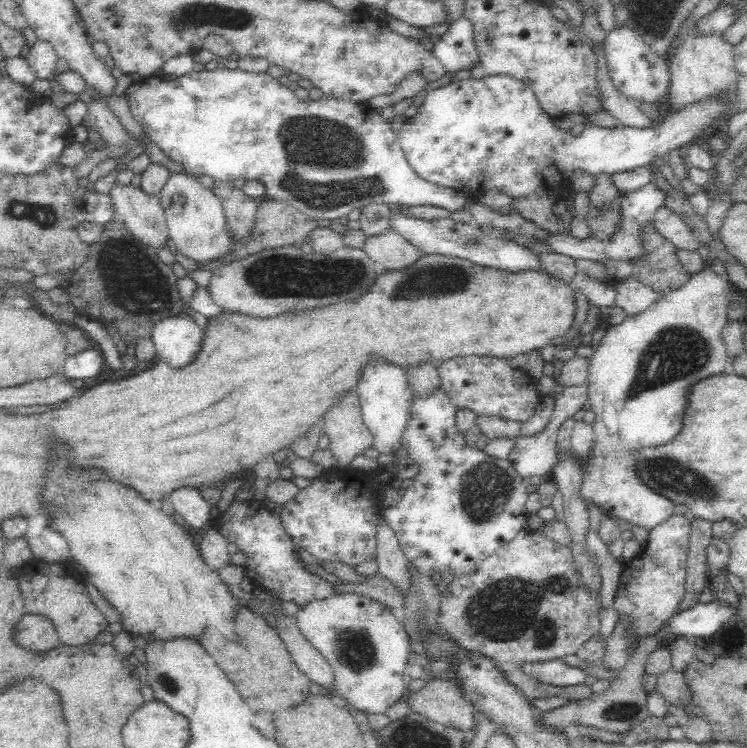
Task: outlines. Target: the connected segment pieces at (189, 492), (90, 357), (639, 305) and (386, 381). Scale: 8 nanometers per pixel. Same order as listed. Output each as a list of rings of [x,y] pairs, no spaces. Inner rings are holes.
[[[180,488],[170,494],[170,502],[175,512],[179,512],[193,528],[203,528],[207,524],[213,526],[213,508],[202,497],[200,490]]]
[[[95,347],[68,356],[59,372],[62,372],[66,378],[82,382],[84,378],[92,378],[92,376],[102,374],[104,366],[103,356]]]
[[[628,277],[617,287],[616,307],[622,308],[626,315],[633,316],[645,312],[658,301],[658,293],[634,277]]]
[[[370,360],[362,368],[362,376],[354,388],[359,396],[362,407],[362,416],[366,428],[370,429],[373,436],[373,447],[379,453],[393,454],[401,448],[400,436],[404,430],[404,424],[408,420],[408,404],[414,392],[407,381],[405,370],[396,364],[390,364],[386,360]]]

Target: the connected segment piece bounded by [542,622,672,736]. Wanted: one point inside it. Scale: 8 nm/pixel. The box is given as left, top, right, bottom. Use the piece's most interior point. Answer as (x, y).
(622, 707)

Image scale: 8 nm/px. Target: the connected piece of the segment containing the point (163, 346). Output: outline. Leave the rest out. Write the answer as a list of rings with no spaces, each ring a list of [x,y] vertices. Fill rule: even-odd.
[[[178,315],[159,320],[151,332],[156,355],[172,368],[190,364],[200,352],[205,331],[189,316]]]

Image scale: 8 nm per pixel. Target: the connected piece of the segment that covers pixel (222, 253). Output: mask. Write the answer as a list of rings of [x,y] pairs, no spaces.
[[[186,173],[172,174],[166,182],[166,186],[162,187],[159,194],[160,203],[165,210],[170,239],[174,241],[180,254],[183,254],[186,258],[192,258],[197,264],[219,260],[219,266],[222,266],[222,262],[231,258],[233,251],[236,250],[237,240],[234,239],[232,231],[228,229],[226,215],[224,215],[220,199],[212,193],[212,190],[204,188],[198,181],[196,177]]]

